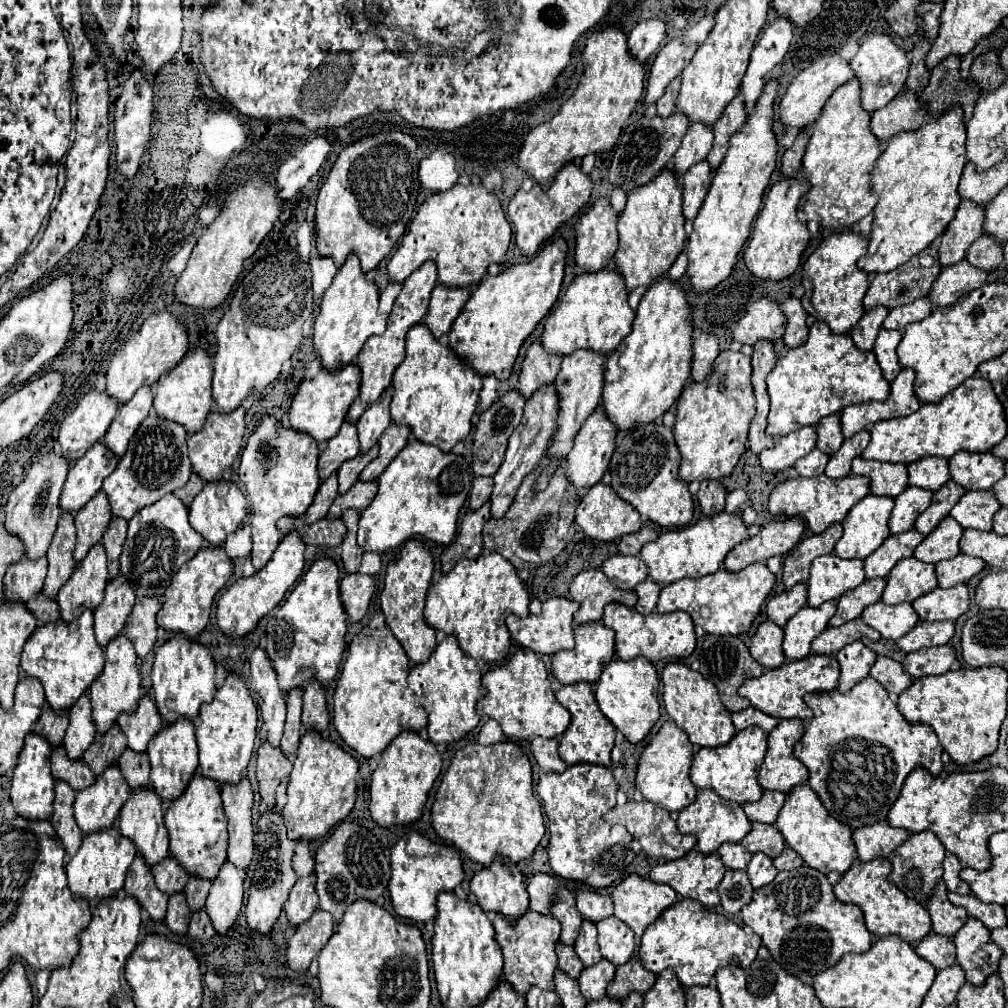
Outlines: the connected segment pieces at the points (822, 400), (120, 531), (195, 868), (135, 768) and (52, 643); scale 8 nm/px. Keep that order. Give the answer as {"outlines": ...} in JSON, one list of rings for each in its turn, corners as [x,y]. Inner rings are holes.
{"outlines":[[[[816,321],[810,327],[804,345],[790,349],[782,359],[778,359],[766,383],[770,393],[766,431],[774,437],[788,435],[806,425],[818,425],[822,417],[838,413],[854,403],[884,401],[890,391],[890,383],[884,381],[874,351],[858,349],[850,335],[832,333],[824,321]]],[[[112,517],[108,529],[104,531],[102,543],[106,547],[106,555],[108,555],[108,577],[116,577],[118,569],[120,569],[120,553],[122,553],[122,545],[126,539],[126,525],[128,521],[124,521],[122,517]]],[[[194,773],[186,791],[170,803],[164,821],[170,835],[170,853],[182,863],[182,867],[190,875],[214,879],[220,865],[226,861],[228,849],[228,831],[226,815],[222,811],[220,785],[208,781],[208,777],[200,777],[198,773]]],[[[124,749],[118,763],[120,763],[120,769],[122,769],[122,773],[132,789],[150,783],[150,761],[148,761],[146,751],[136,753],[132,749]]],[[[86,609],[76,621],[64,623],[62,619],[40,625],[26,641],[22,651],[22,669],[26,675],[38,677],[44,685],[46,699],[52,709],[68,709],[90,687],[90,683],[102,673],[104,649],[96,641],[94,613]]]]}

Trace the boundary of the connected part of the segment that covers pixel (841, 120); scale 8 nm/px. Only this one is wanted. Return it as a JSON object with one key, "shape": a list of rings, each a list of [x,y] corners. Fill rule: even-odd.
{"shape":[[[856,77],[832,93],[812,125],[812,135],[802,159],[806,167],[804,177],[812,183],[812,189],[804,195],[804,203],[800,203],[800,221],[818,221],[822,227],[848,229],[876,207],[870,173],[882,153],[882,143],[872,135],[870,119],[872,113],[860,109],[860,81],[856,81]],[[834,207],[842,207],[844,215],[834,215]]]}

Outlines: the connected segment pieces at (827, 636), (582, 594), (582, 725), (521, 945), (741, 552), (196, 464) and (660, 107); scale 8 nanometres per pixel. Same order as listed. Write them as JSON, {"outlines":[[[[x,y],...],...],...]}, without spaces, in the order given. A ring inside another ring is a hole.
{"outlines":[[[[854,619],[840,627],[828,627],[824,633],[820,633],[812,641],[812,651],[820,655],[836,655],[844,645],[860,639],[862,635],[872,641],[880,639],[880,633],[876,633],[876,629],[864,625],[862,619]]],[[[588,569],[580,571],[572,585],[570,585],[570,597],[572,601],[580,603],[582,607],[574,615],[576,623],[588,623],[588,621],[600,621],[602,609],[606,603],[622,603],[626,607],[634,607],[638,597],[634,591],[624,591],[614,587],[602,569]]],[[[586,681],[562,685],[556,691],[556,699],[570,711],[572,721],[560,739],[560,757],[568,763],[596,763],[596,765],[610,765],[610,751],[614,747],[614,725],[600,713],[598,703],[594,699],[592,685]]],[[[528,909],[516,921],[508,921],[500,913],[490,913],[490,921],[496,929],[496,941],[504,953],[504,979],[510,983],[518,993],[526,993],[530,985],[538,985],[540,989],[552,991],[554,981],[552,975],[558,967],[554,943],[560,937],[560,923],[554,917],[544,917],[544,913],[536,913]]],[[[790,517],[786,521],[772,521],[762,527],[762,531],[740,545],[736,545],[724,565],[728,571],[742,571],[756,561],[766,561],[774,555],[790,553],[804,533],[804,521],[800,517]]],[[[238,407],[230,413],[218,413],[218,411],[208,413],[204,427],[200,431],[196,431],[194,435],[188,435],[188,451],[190,451],[192,469],[204,481],[218,481],[222,477],[224,469],[230,467],[234,463],[234,459],[238,457],[244,431],[246,431],[244,429],[244,407]]],[[[676,77],[676,79],[668,85],[668,89],[666,89],[666,93],[660,97],[660,101],[656,101],[656,113],[658,113],[658,115],[668,117],[668,115],[672,115],[672,113],[676,111],[678,91],[680,91],[680,77]]]]}

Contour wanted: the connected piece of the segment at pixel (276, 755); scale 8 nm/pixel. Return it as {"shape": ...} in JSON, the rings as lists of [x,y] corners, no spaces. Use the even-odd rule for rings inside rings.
{"shape":[[[262,741],[262,745],[258,747],[258,767],[256,767],[256,775],[260,781],[260,795],[262,801],[268,809],[274,807],[276,803],[276,785],[288,777],[292,771],[292,759],[284,757],[284,751],[280,747],[268,745],[268,741]]]}

